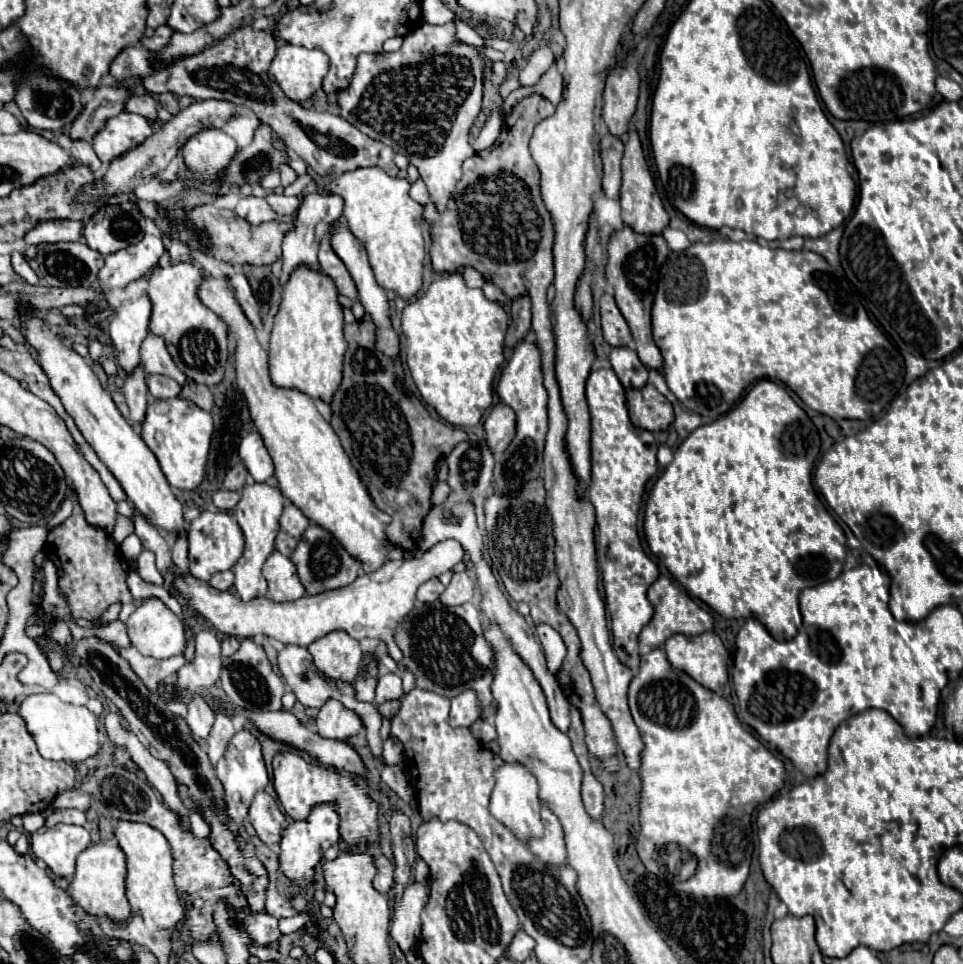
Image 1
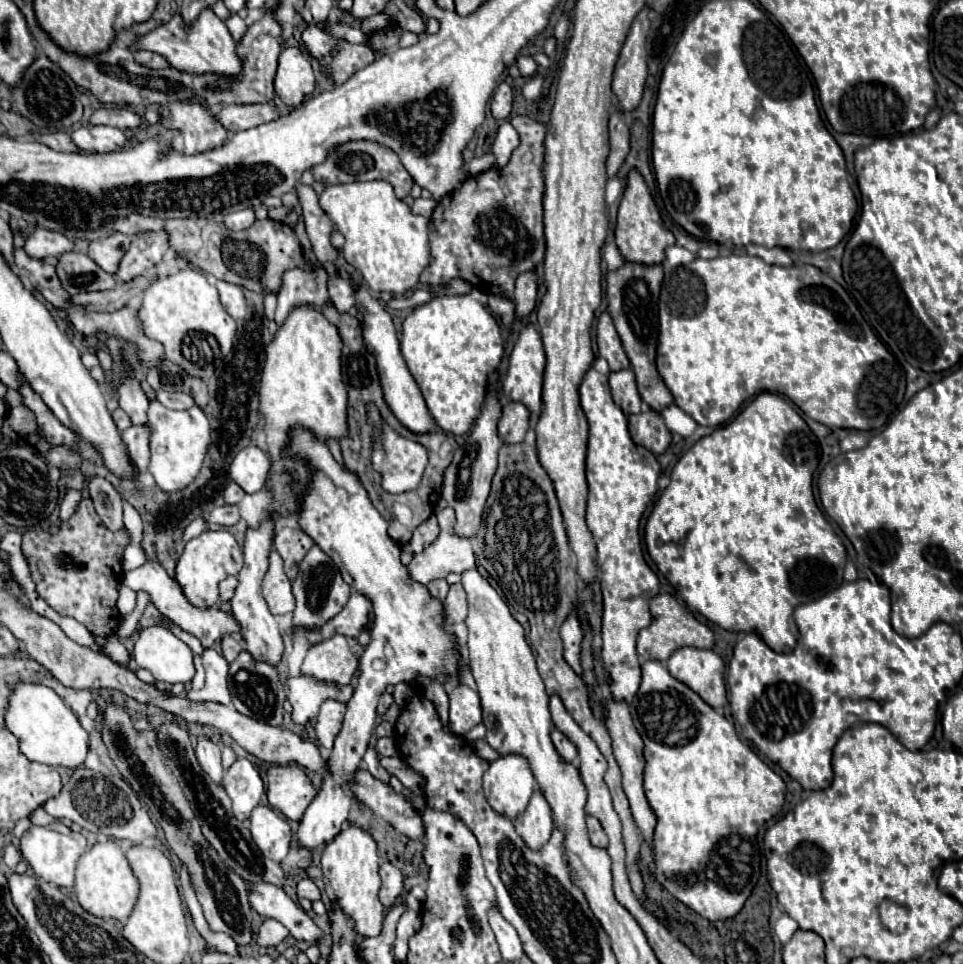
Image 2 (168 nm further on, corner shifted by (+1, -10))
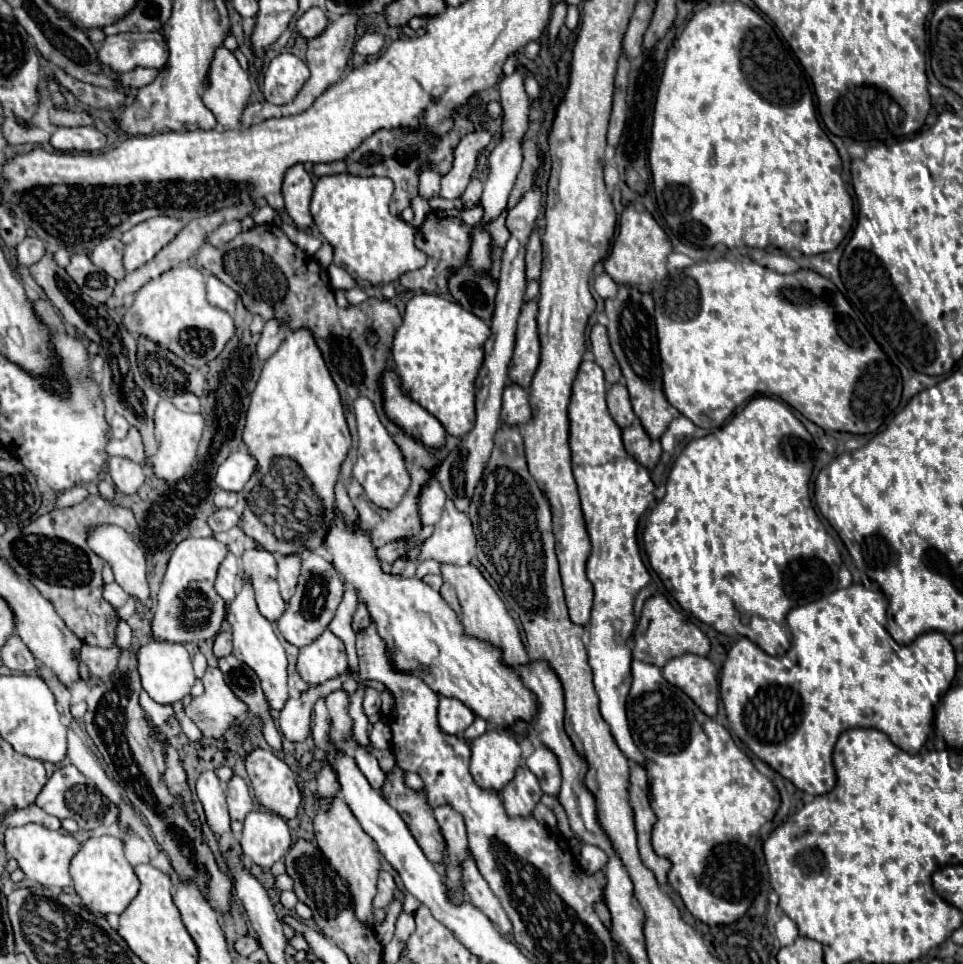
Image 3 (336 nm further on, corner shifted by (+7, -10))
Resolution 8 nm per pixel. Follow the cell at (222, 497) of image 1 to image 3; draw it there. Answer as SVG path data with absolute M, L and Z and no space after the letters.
M224 508L224 510L216 510L210 518L208 518L208 526L214 530L214 532L226 532L230 528L234 528L238 524L238 514L230 508Z

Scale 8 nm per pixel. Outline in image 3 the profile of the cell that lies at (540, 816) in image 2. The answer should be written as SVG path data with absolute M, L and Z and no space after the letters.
M524 766L524 768L516 768L512 782L508 782L502 788L500 796L502 796L508 816L516 818L516 816L532 814L534 806L542 798L542 790L536 776Z

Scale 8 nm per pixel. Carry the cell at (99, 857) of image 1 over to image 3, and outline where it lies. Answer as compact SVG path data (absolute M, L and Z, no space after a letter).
M116 836L88 838L70 862L70 876L74 880L74 890L82 898L84 906L98 914L122 914L136 898L140 888L138 876L124 856L124 844Z

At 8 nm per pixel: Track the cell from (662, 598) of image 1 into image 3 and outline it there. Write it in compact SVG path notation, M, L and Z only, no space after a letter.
M662 594L650 596L644 602L638 626L634 630L632 656L640 662L656 664L658 668L662 668L668 660L688 654L688 652L692 652L696 656L706 656L710 652L710 640L694 622L690 622L690 618L686 614L678 612Z

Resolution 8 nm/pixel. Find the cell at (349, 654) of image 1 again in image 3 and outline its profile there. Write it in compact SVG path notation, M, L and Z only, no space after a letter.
M326 630L318 640L300 648L298 656L298 674L310 686L324 684L340 674L348 672L346 648L344 642Z

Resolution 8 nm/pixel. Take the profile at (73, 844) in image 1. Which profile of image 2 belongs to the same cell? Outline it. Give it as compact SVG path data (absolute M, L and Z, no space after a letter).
M32 826L20 838L20 852L40 878L62 888L72 888L76 862L86 852L86 838L80 832L58 832L42 826Z

